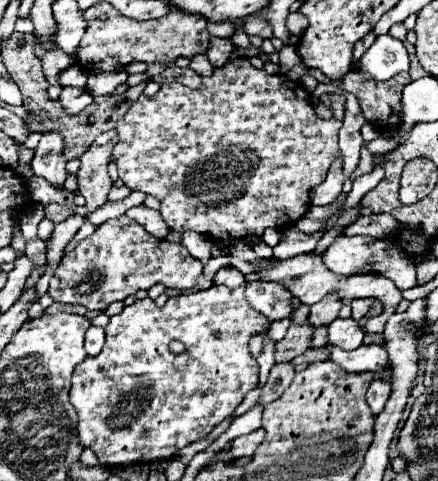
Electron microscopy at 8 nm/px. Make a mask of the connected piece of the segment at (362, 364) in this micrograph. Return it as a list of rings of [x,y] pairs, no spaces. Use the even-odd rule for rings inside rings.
[[[327,344],[327,346],[323,346],[323,350],[327,350],[331,362],[335,362],[337,366],[341,366],[343,370],[349,370],[349,372],[369,370],[369,372],[379,374],[385,366],[389,366],[387,350],[379,344],[362,344],[352,351],[345,351]]]

